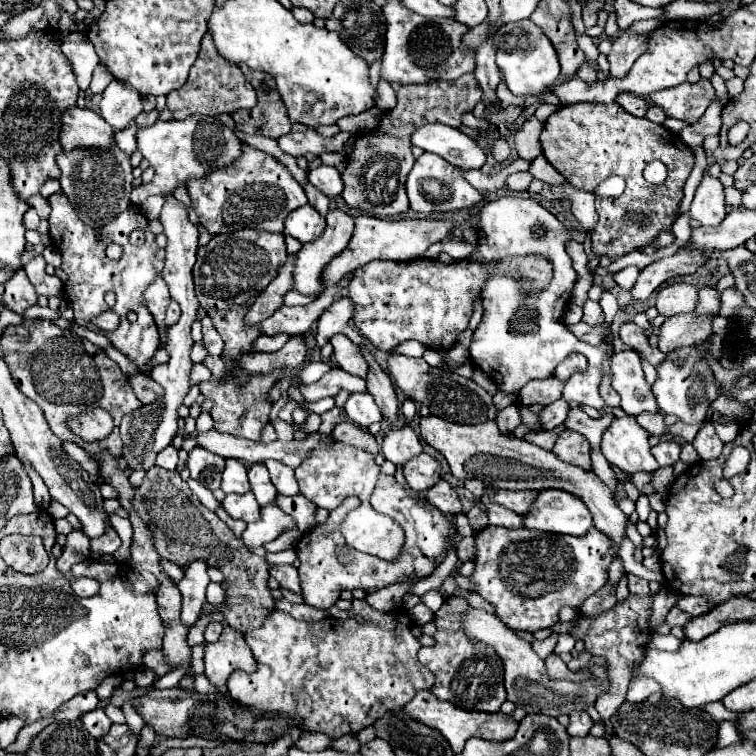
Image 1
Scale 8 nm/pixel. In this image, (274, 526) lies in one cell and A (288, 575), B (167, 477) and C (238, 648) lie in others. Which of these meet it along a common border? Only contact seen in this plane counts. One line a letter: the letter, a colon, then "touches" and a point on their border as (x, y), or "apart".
A: apart
B: touches (244, 544)
C: apart

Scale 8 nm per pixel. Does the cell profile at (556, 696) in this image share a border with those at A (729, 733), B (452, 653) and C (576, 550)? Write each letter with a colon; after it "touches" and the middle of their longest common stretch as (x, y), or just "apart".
A: apart
B: touches (489, 646)
C: touches (504, 623)

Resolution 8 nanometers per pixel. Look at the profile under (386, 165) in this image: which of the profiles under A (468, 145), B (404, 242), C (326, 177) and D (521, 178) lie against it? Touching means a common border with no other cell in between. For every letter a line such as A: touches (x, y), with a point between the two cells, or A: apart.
A: touches (431, 123)
B: touches (375, 216)
C: touches (343, 183)
D: apart

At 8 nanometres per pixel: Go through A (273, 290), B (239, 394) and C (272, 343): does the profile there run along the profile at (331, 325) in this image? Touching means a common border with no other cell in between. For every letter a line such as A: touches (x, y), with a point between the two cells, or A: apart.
A: apart
B: apart
C: apart

